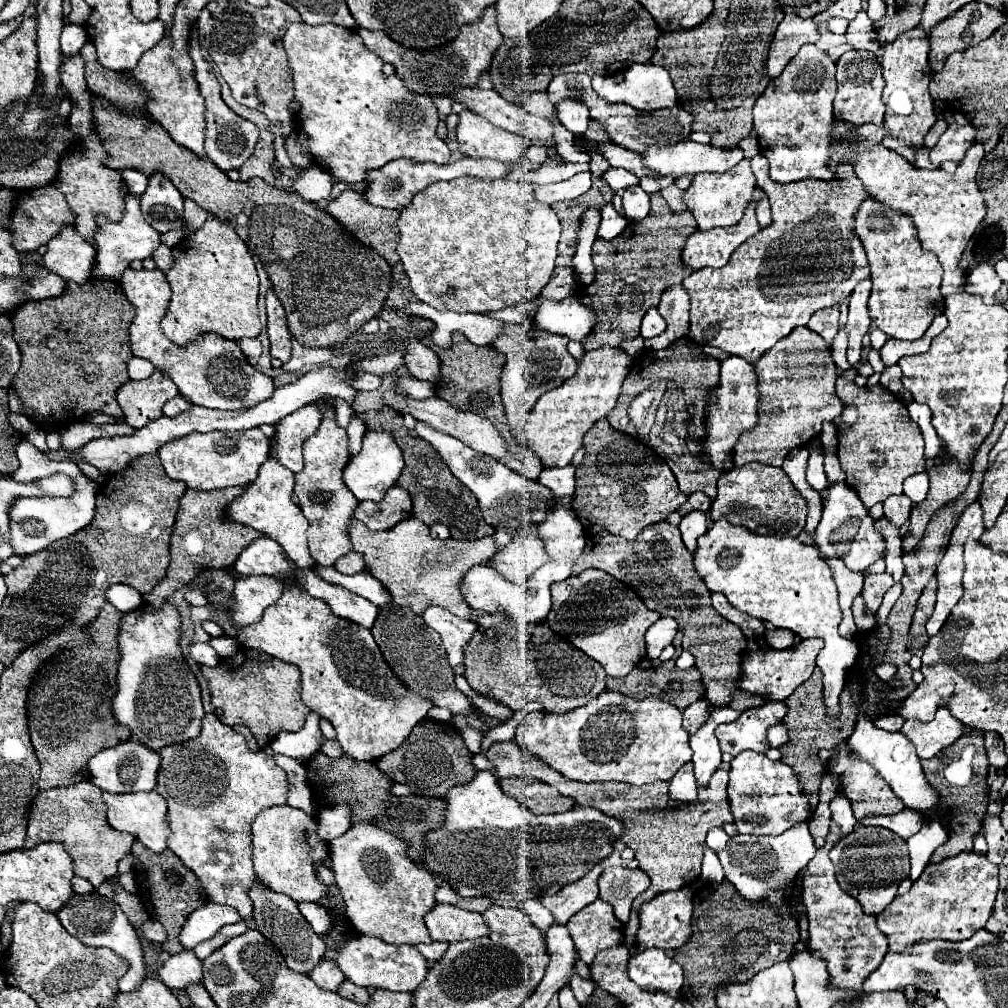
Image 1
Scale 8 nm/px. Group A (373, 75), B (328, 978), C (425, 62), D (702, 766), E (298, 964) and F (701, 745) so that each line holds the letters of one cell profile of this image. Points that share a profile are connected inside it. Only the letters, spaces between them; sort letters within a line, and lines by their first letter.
A
B
C
D F
E

